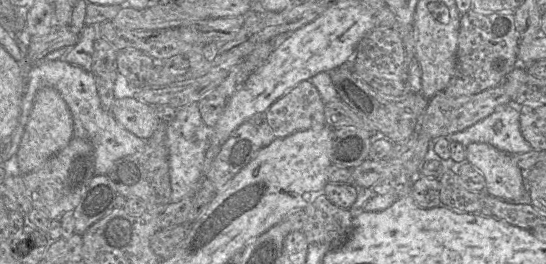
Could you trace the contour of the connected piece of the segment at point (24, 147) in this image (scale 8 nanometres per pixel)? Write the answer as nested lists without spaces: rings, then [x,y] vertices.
[[[52,87],[41,88],[34,99],[29,120],[16,154],[22,175],[40,168],[48,159],[64,149],[74,137],[73,118],[61,94]]]

